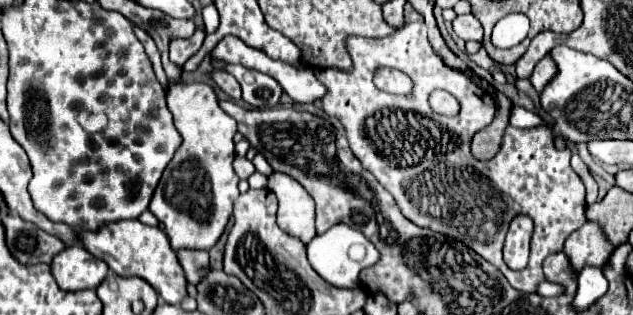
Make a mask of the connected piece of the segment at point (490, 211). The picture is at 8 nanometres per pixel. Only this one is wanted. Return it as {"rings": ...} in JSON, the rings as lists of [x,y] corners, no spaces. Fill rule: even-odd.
{"rings":[[[409,23],[403,29],[399,29],[393,35],[381,37],[381,39],[367,39],[351,35],[347,39],[347,51],[353,59],[351,71],[339,71],[339,69],[315,69],[315,75],[319,81],[329,89],[329,93],[323,97],[323,111],[331,117],[337,117],[347,133],[351,151],[357,155],[357,159],[363,163],[367,171],[371,171],[377,181],[395,197],[395,203],[399,205],[401,213],[413,221],[419,227],[427,227],[431,231],[439,231],[451,239],[457,239],[465,243],[469,249],[479,253],[483,259],[493,263],[507,281],[527,293],[535,293],[537,285],[543,279],[543,259],[551,253],[557,253],[563,249],[565,239],[579,229],[585,219],[585,187],[579,175],[571,169],[571,149],[565,147],[563,151],[553,145],[553,131],[549,127],[535,127],[535,129],[517,129],[507,127],[503,135],[501,151],[489,159],[479,161],[471,155],[471,139],[477,131],[485,129],[493,117],[495,117],[495,101],[483,99],[483,91],[479,85],[471,81],[463,71],[451,69],[449,65],[439,59],[439,55],[433,51],[429,39],[427,39],[427,27],[425,23]],[[377,67],[395,67],[399,71],[405,71],[411,75],[415,87],[409,95],[391,95],[383,93],[375,87],[373,75]],[[433,89],[445,89],[453,97],[457,97],[461,109],[455,117],[437,115],[429,107],[429,93]],[[517,215],[527,215],[533,219],[533,237],[531,237],[531,261],[527,269],[513,271],[503,261],[503,241],[509,229],[509,223]]]}

